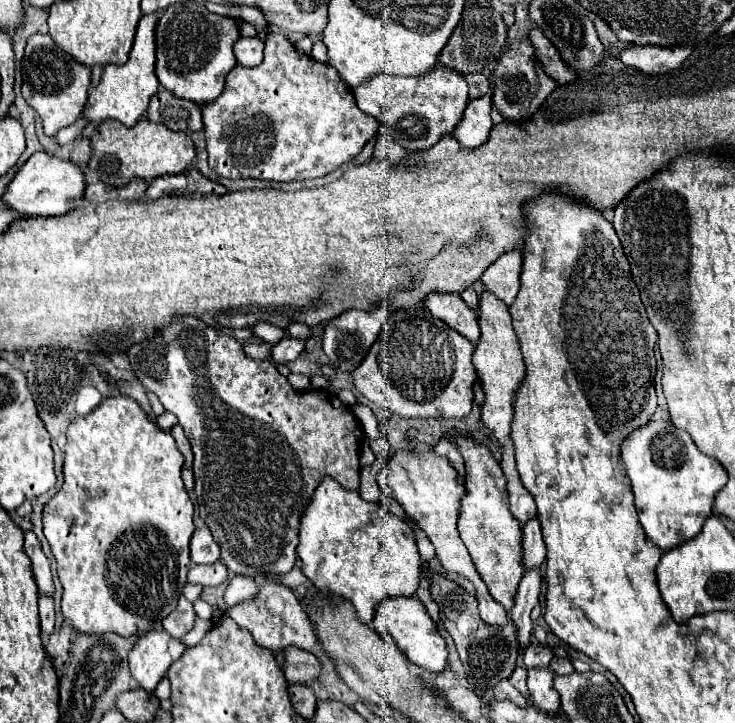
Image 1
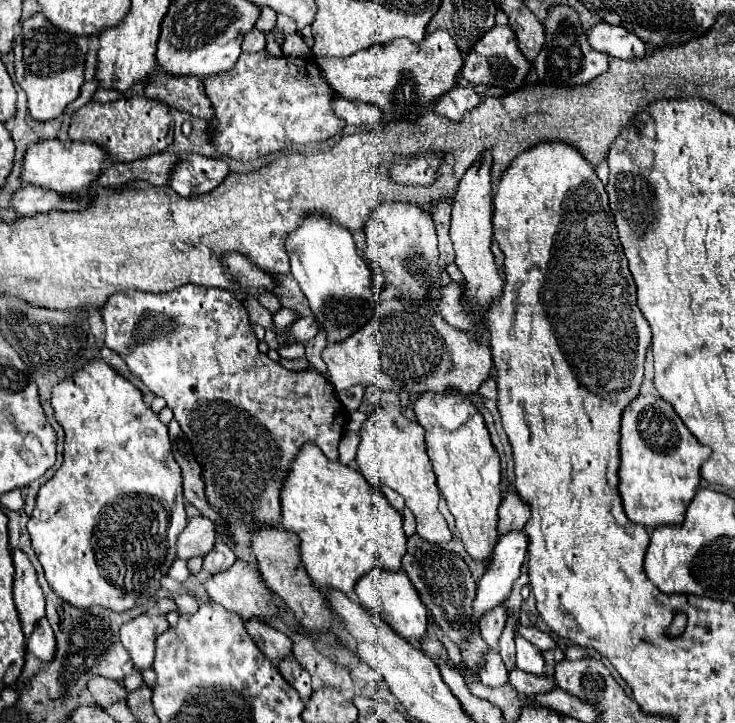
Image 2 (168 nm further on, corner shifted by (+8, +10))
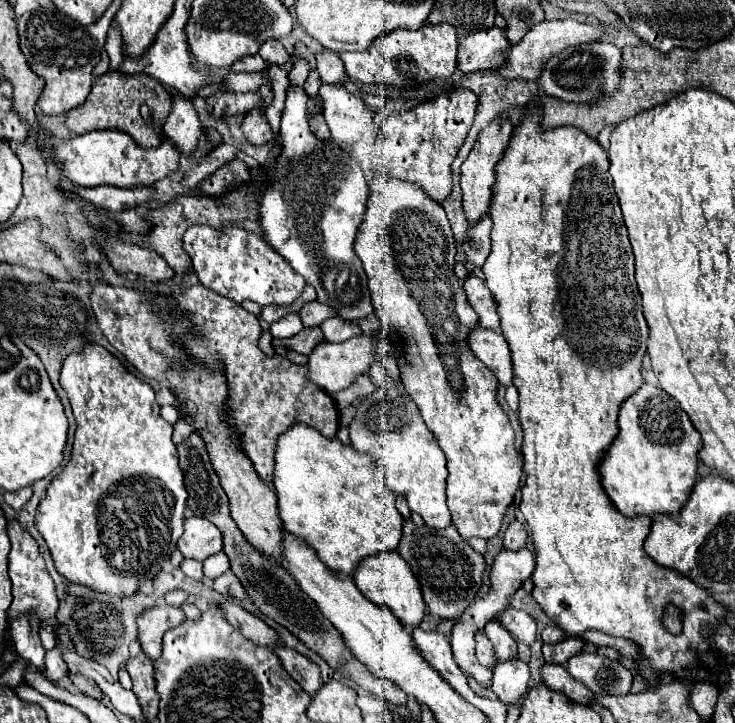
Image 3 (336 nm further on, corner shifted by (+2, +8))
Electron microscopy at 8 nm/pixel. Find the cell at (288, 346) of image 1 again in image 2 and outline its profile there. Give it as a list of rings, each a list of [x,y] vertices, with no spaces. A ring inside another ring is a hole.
[[[297,318],[287,330],[297,342],[307,342],[317,334],[319,324],[315,322],[315,318]]]

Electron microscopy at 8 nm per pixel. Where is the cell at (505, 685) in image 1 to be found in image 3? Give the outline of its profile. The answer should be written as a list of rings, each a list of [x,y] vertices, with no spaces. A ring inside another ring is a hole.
[[[483,632],[475,634],[475,654],[477,654],[477,660],[487,668],[493,668],[497,664],[493,660],[493,648],[489,644],[489,638]]]

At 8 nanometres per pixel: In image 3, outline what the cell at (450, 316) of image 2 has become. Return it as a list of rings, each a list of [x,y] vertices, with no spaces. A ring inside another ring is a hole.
[[[471,274],[465,280],[465,294],[473,310],[479,314],[479,326],[481,328],[499,328],[499,314],[497,314],[497,302],[485,282]]]

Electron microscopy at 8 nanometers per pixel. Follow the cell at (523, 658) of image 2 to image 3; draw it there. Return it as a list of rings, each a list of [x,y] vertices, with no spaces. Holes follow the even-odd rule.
[[[507,608],[503,610],[497,620],[523,644],[531,646],[535,642],[537,636],[537,622],[531,614],[527,614],[525,610],[515,610],[515,608]]]

